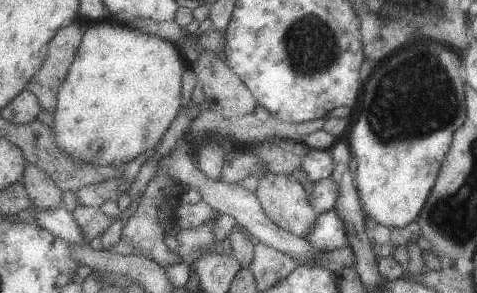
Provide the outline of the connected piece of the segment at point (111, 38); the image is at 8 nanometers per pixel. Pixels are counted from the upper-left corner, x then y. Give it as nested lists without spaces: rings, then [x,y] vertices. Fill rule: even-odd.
[[[98,22],[86,30],[69,75],[60,87],[53,130],[62,152],[78,162],[110,166],[130,162],[160,144],[182,107],[182,76],[188,61],[176,44],[127,23]]]

